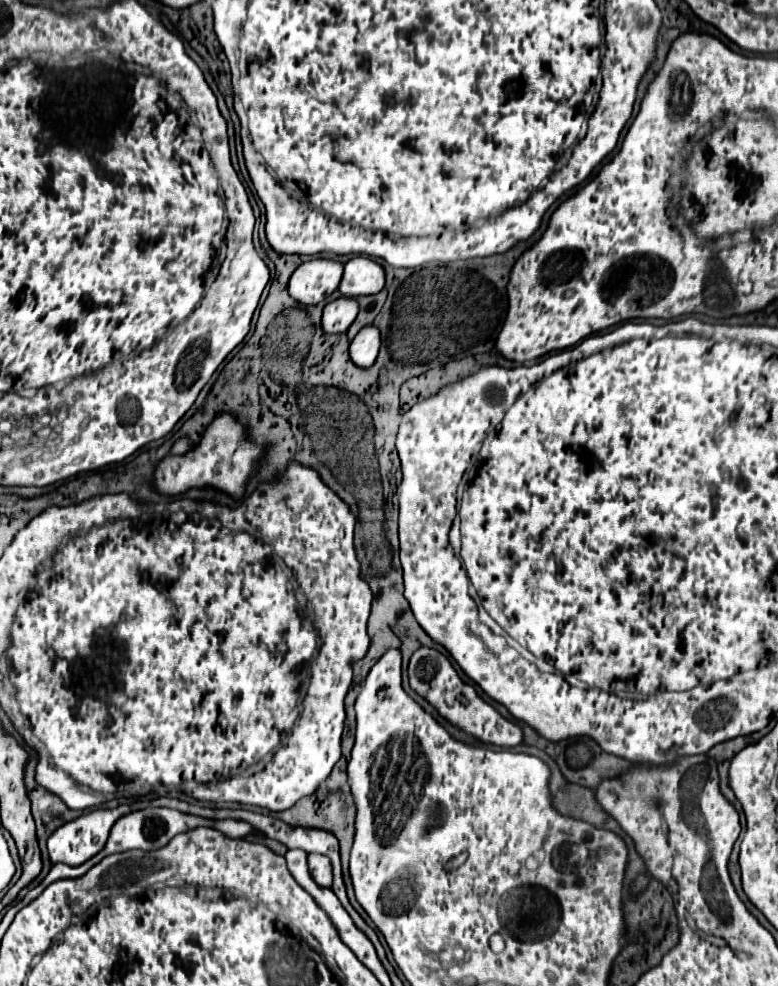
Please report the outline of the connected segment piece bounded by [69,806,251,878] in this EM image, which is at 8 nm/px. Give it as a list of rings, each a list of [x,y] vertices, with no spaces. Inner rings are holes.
[[[155,806],[143,808],[143,810],[137,810],[137,812],[131,812],[131,814],[121,816],[121,818],[113,824],[105,848],[103,848],[97,856],[93,856],[91,860],[87,860],[85,864],[75,866],[75,868],[69,866],[69,878],[79,878],[79,876],[83,876],[89,868],[93,868],[95,864],[99,864],[105,856],[109,856],[109,854],[113,854],[113,852],[125,852],[125,850],[133,850],[133,848],[139,848],[139,850],[159,850],[159,848],[163,848],[165,844],[169,844],[175,834],[181,834],[181,832],[187,832],[187,830],[199,828],[199,826],[217,828],[217,830],[221,830],[223,834],[227,834],[227,836],[231,836],[231,838],[239,838],[241,832],[245,834],[245,830],[251,830],[251,828],[247,826],[247,822],[243,822],[243,820],[231,820],[231,818],[227,818],[227,820],[211,820],[211,818],[201,818],[201,816],[185,814],[185,812],[179,812],[179,810],[173,810],[173,808],[155,808]]]

